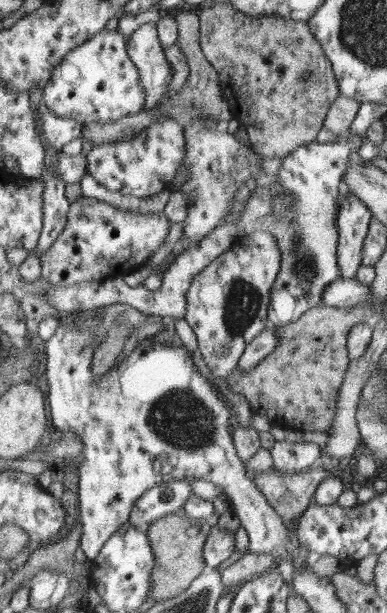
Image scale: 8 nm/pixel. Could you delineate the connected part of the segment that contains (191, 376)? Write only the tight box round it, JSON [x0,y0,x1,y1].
[46,309,312,571]

